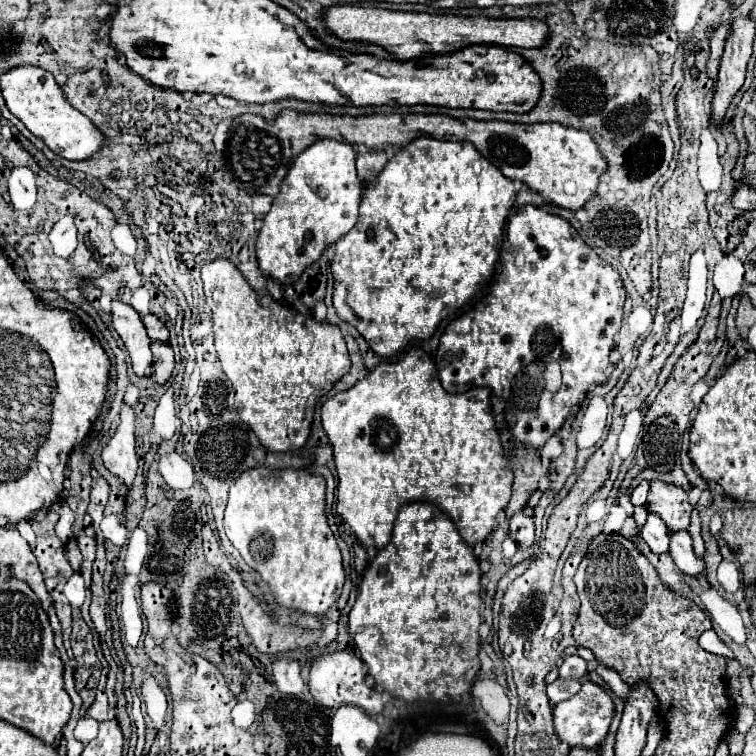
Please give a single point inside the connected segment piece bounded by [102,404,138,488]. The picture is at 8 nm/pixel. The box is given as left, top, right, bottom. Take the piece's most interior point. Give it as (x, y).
(119, 456)

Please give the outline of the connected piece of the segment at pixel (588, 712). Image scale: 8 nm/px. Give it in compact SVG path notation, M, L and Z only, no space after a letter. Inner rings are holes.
M592 680L582 682L580 692L554 706L554 732L560 742L566 742L570 748L600 748L606 740L610 722L614 716L614 702L610 694L594 684Z

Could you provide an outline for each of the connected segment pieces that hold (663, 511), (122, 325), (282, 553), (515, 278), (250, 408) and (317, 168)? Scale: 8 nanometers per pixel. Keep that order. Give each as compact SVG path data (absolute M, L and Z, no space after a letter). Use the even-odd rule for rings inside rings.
M650 480L650 492L646 508L656 512L668 526L668 530L682 530L690 524L694 506L688 500L688 492L682 486L662 480Z
M112 302L112 324L124 340L136 376L144 376L152 364L152 340L146 334L140 314L124 302Z
M256 466L234 482L224 512L224 530L228 540L240 552L244 562L268 584L276 604L312 616L326 614L338 602L344 584L342 554L326 522L324 494L326 482L318 474L308 474L304 470L268 470L265 466Z
M532 204L512 210L500 260L502 270L494 278L492 292L480 302L472 303L464 316L446 328L434 364L444 390L450 394L488 386L492 394L502 398L508 406L506 412L510 420L506 422L512 440L540 450L560 432L572 410L586 398L586 392L598 384L606 384L606 368L610 366L614 334L620 330L626 290L620 274L584 244L568 220L538 210ZM548 362L558 362L562 368L562 388L554 394L542 388L542 372Z
M216 258L202 266L202 282L206 302L212 310L218 358L236 390L236 410L240 420L252 428L260 444L270 452L280 454L300 450L310 438L316 402L350 370L350 356L340 330L330 324L318 324L314 318L294 314L294 310L282 308L272 300L262 300L226 258Z
M336 140L314 142L296 158L280 186L280 194L264 216L256 240L258 268L266 278L294 284L310 264L320 260L330 244L354 228L362 192L354 160L354 148Z

